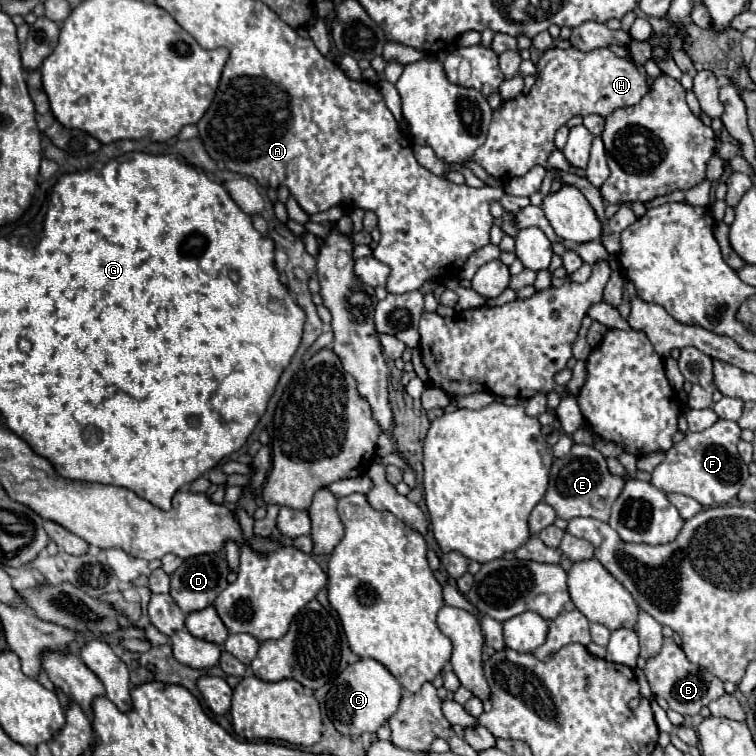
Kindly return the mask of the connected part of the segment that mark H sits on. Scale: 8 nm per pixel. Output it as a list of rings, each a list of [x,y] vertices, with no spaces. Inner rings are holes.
[[[573,46],[567,48],[567,50],[549,48],[549,50],[543,52],[541,60],[537,62],[537,78],[535,78],[533,90],[527,96],[519,94],[515,100],[503,102],[503,106],[493,112],[493,122],[489,126],[489,136],[487,136],[485,144],[475,150],[473,160],[485,172],[489,172],[491,176],[499,178],[501,182],[507,182],[513,176],[523,176],[533,166],[537,166],[537,164],[545,166],[547,164],[549,154],[555,150],[555,144],[553,144],[555,132],[569,118],[573,118],[575,114],[579,114],[579,116],[599,114],[599,116],[607,118],[617,108],[637,104],[647,94],[647,90],[649,90],[647,72],[645,72],[643,66],[637,68],[637,64],[635,64],[635,60],[631,56],[621,58],[621,56],[613,54],[607,48],[597,48],[597,50],[591,50],[591,52],[581,52],[581,50],[573,48]]]

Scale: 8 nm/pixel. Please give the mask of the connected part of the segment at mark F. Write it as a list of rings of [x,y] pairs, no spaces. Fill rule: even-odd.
[[[717,420],[711,428],[703,432],[687,432],[681,442],[675,442],[661,464],[651,472],[651,484],[665,494],[685,494],[695,498],[703,508],[713,504],[727,504],[745,484],[749,472],[747,464],[737,454],[737,442],[741,428],[733,420]]]

